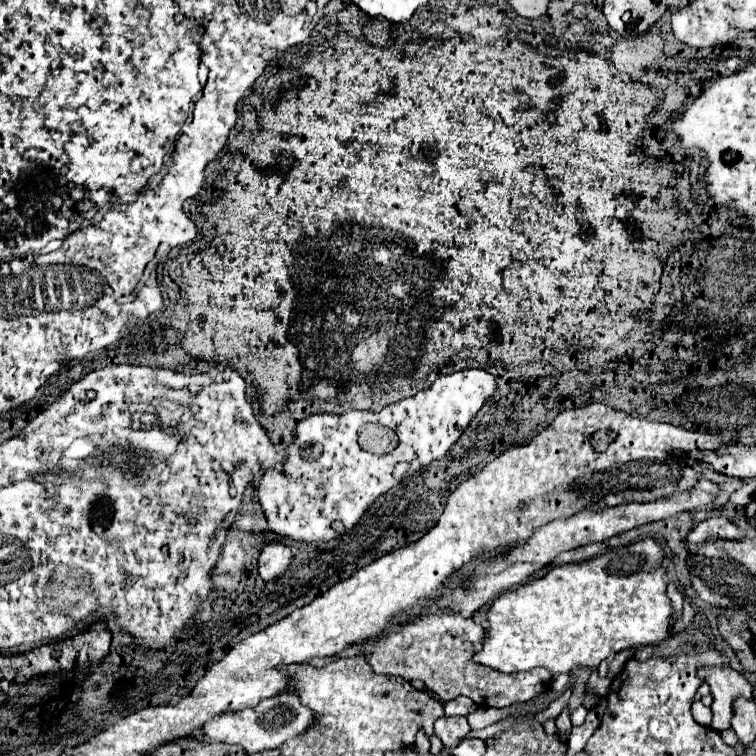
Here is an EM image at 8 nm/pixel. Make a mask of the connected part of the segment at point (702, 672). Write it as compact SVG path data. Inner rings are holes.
M698 668L698 676L710 686L714 696L712 728L722 732L730 728L734 698L752 698L750 682L736 670L728 668Z

